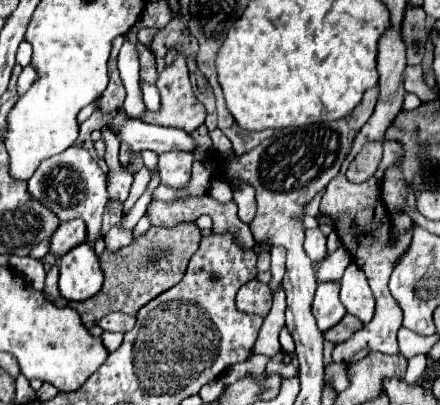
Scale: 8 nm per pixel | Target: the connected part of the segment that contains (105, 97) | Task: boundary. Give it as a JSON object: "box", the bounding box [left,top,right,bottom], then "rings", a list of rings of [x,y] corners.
{"box":[100,36,126,114],"rings":[[[118,36],[112,44],[112,52],[110,52],[110,60],[108,60],[108,88],[104,90],[104,94],[100,96],[100,110],[104,114],[112,114],[116,110],[120,110],[124,98],[126,98],[126,90],[122,86],[122,80],[118,76],[118,66],[116,66],[116,56],[118,56],[118,50],[124,42],[124,36]]]}

